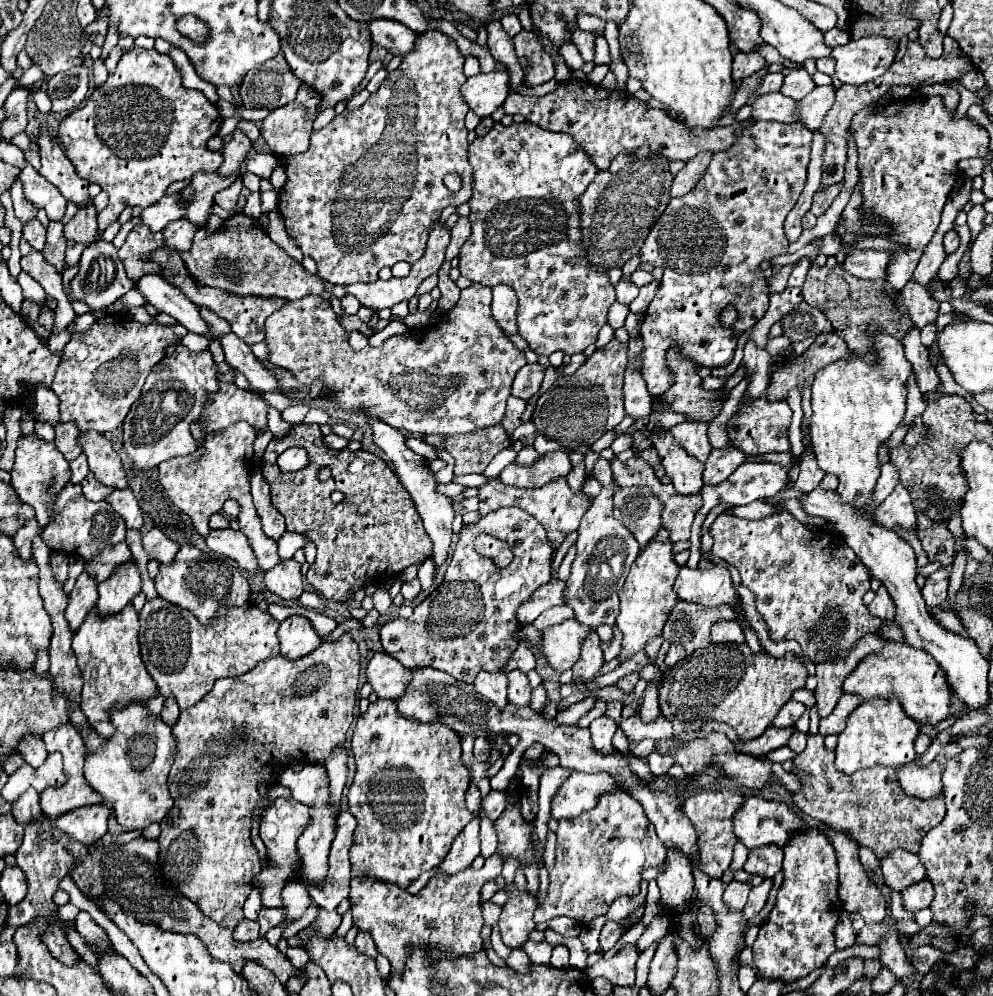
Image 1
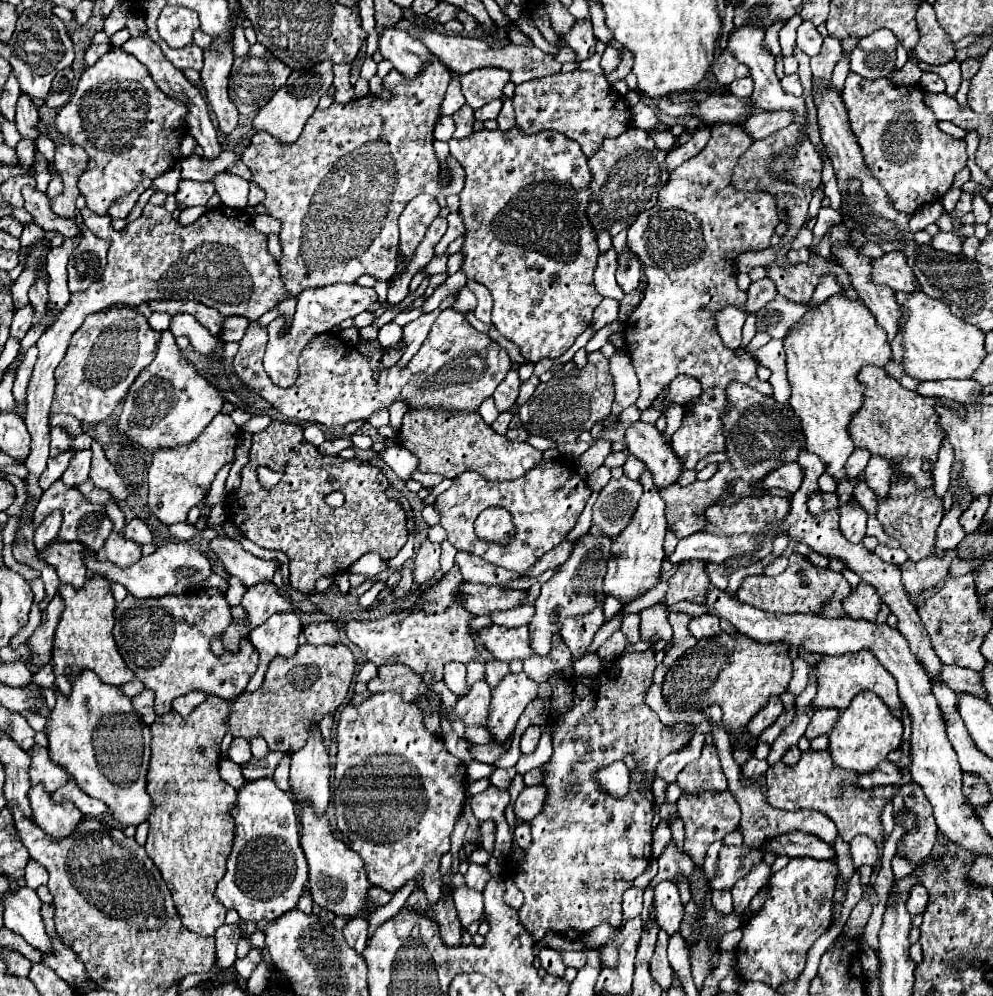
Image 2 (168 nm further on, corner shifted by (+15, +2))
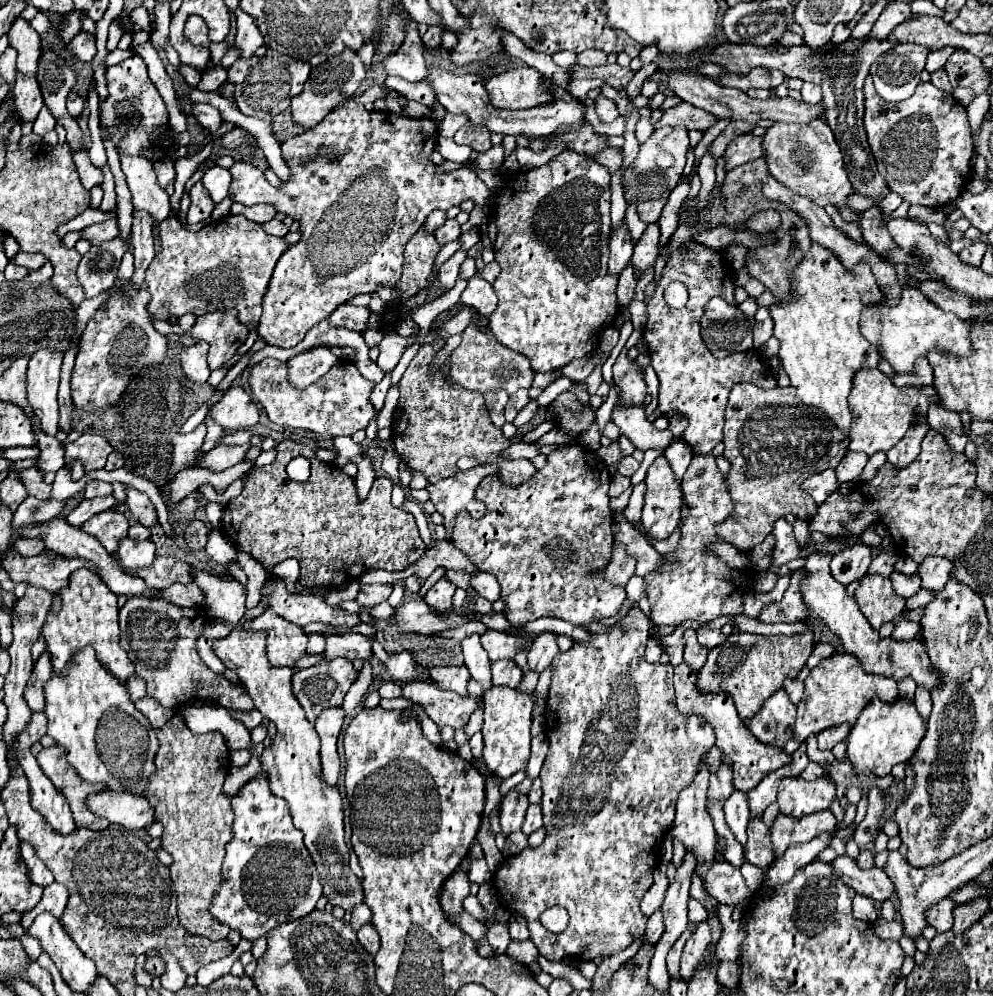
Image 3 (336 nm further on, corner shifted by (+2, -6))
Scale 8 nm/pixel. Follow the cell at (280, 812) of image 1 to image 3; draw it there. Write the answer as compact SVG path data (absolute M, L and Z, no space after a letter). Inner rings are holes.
M256 777L246 783L236 797L232 797L234 809L234 825L232 825L232 839L226 845L226 859L222 865L224 883L216 891L216 897L210 905L210 913L220 923L228 925L230 929L238 929L244 939L256 941L258 937L266 935L270 929L278 927L282 921L294 921L314 911L316 901L322 895L322 885L318 879L318 871L310 853L306 853L306 845L302 841L302 831L296 831L290 809L282 797L270 793L268 781L264 777Z

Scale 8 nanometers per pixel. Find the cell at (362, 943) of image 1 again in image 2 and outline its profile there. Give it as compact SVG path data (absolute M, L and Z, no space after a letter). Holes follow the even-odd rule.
M355 917L343 929L343 935L349 947L353 947L357 953L361 953L367 947L367 927L369 927L369 921L365 917Z

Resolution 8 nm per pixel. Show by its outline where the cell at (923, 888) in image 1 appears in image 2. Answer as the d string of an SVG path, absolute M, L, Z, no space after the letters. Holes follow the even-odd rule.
M915 885L909 893L909 901L907 901L907 909L911 915L923 915L927 909L927 901L929 901L929 893L923 885Z

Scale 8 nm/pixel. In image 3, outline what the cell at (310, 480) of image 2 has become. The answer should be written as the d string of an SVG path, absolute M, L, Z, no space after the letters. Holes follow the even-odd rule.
M286 439L278 443L276 451L278 455L270 465L250 471L242 495L230 501L222 513L222 531L234 543L236 549L246 551L254 559L258 559L264 567L272 567L288 557L294 557L300 561L302 567L300 573L302 585L324 587L324 589L346 587L350 581L358 579L368 569L402 571L422 557L424 543L420 539L414 515L390 503L392 481L388 477L376 477L368 497L360 501L354 479L348 477L340 467L318 461L314 449L308 447L306 443ZM298 455L304 455L312 463L310 479L304 483L292 481L286 475L286 465Z

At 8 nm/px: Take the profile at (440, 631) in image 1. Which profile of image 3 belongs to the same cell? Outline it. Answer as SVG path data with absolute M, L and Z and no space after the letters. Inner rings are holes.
M324 631L326 635L326 661L332 661L336 657L346 657L346 659L370 659L372 653L372 639L368 635L360 633L330 633Z

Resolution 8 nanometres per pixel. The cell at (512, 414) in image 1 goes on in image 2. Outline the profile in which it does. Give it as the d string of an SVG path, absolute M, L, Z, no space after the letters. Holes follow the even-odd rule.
M487 397L487 399L481 403L481 407L479 407L479 415L481 415L483 421L487 421L489 425L497 419L499 411L497 411L497 407L493 405L493 397Z

